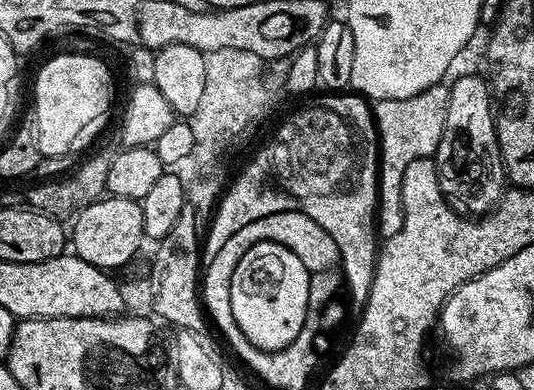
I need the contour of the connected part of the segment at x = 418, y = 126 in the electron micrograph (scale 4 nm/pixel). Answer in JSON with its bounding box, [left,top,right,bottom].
[372,83,449,238]

